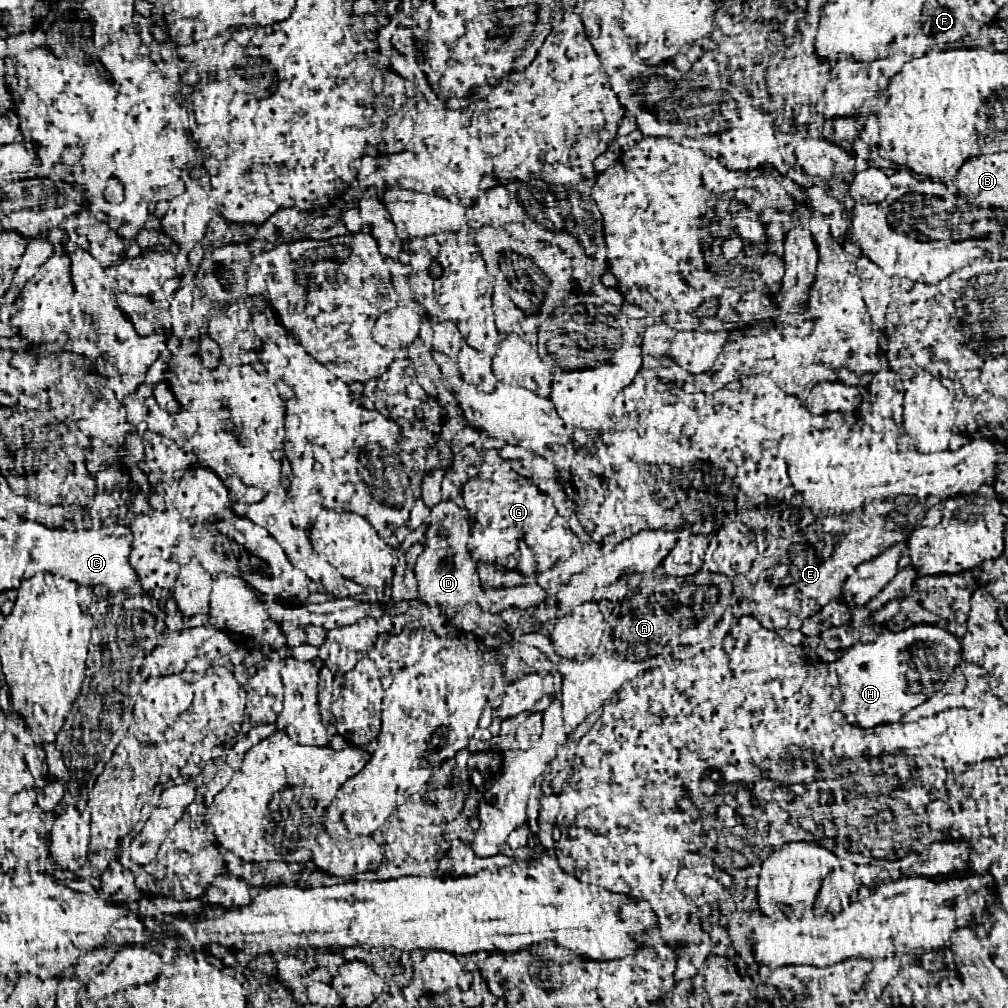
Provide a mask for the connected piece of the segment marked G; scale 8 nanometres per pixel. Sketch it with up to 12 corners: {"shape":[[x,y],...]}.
{"shape":[[501,460],[475,476],[473,558],[525,574],[581,542],[551,498]]}

